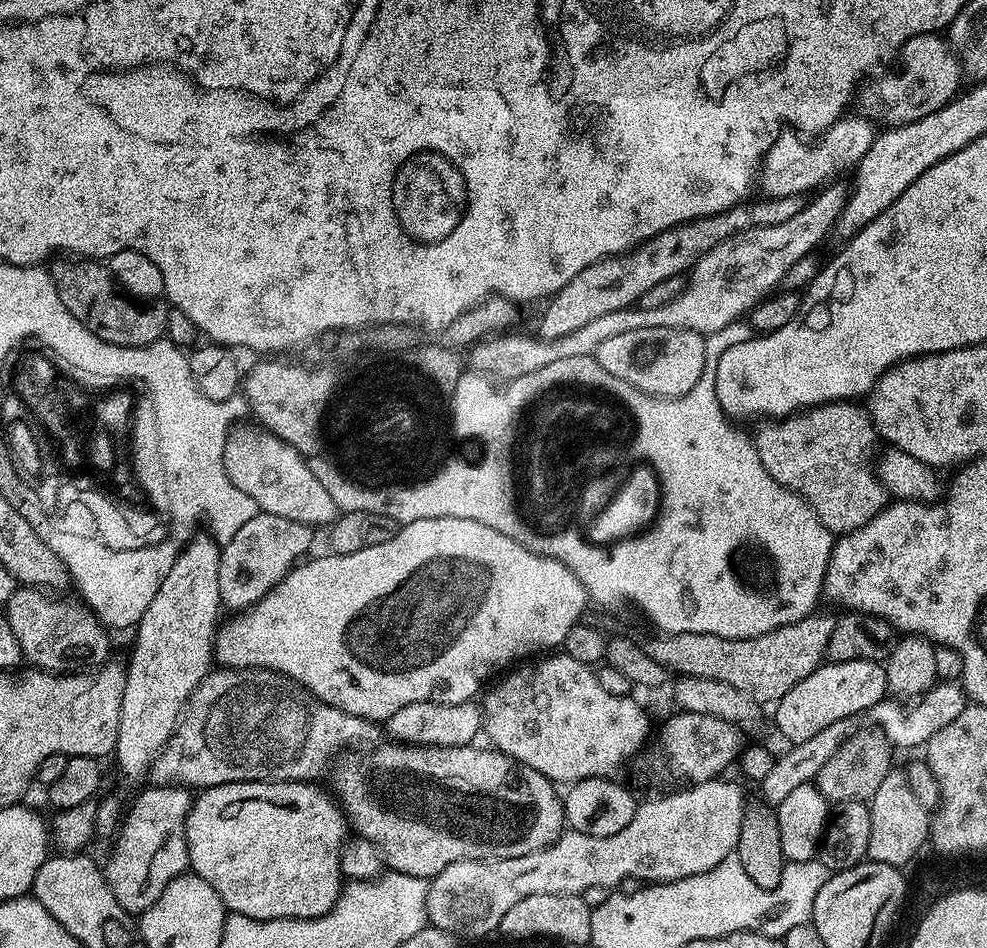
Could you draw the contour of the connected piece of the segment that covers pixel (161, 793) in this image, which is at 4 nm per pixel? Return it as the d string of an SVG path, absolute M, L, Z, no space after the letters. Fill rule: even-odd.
M175 784L147 787L141 790L132 809L129 812L127 809L114 840L116 845L108 856L108 864L103 865L104 876L114 898L118 898L118 906L133 914L154 906L158 894L162 894L174 878L189 871L184 819L192 809L193 793Z

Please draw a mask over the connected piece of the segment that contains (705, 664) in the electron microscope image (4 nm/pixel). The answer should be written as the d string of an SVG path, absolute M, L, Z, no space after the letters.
M817 610L811 616L793 624L778 626L766 634L754 638L722 638L718 634L690 634L673 632L656 634L653 640L643 641L642 646L654 662L669 673L694 678L714 678L714 682L726 682L734 690L742 690L761 706L775 705L777 700L794 690L802 678L810 678L814 670L825 663L830 636L834 634L837 617L827 616Z

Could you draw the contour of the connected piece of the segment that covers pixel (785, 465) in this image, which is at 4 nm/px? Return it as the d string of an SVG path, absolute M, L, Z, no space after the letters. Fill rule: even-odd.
M837 400L806 408L794 416L761 423L754 435L756 453L766 466L766 474L802 497L833 534L866 526L886 507L886 493L874 467L878 433L871 416L858 405Z

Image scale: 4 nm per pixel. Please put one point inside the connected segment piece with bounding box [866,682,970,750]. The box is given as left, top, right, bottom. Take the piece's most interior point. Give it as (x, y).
(905, 724)

